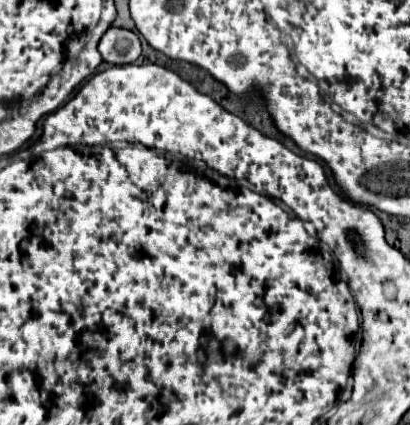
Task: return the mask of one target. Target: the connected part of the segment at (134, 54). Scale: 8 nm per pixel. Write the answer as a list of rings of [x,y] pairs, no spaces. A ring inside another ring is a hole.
[[[109,27],[99,41],[99,53],[111,65],[127,65],[141,55],[141,41],[129,29]]]

